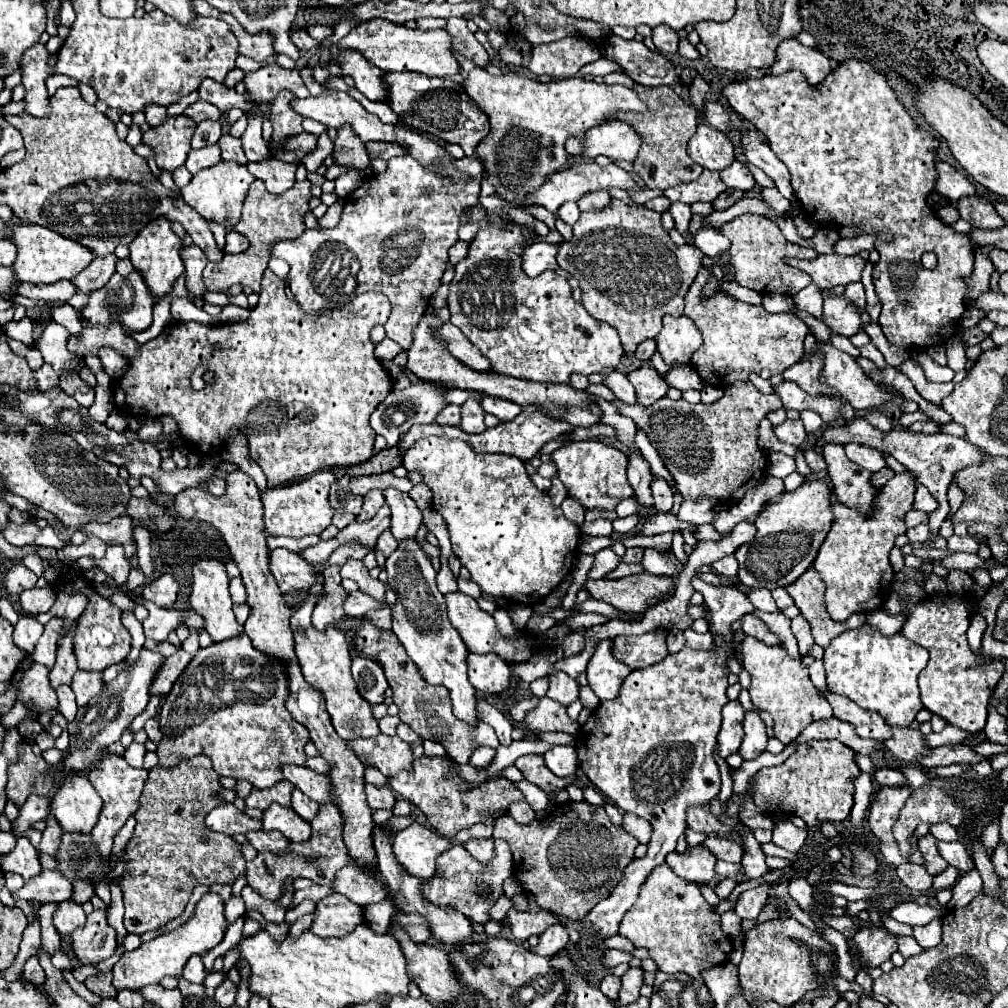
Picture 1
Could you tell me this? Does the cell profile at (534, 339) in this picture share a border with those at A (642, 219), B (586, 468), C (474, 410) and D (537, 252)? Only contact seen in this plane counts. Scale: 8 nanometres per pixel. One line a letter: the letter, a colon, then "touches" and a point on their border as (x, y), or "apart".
A: touches (604, 323)
B: apart
C: apart
D: touches (523, 270)

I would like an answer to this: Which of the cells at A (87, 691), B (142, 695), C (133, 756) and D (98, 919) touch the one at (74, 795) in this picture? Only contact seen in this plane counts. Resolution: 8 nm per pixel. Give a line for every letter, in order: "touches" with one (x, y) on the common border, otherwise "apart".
A: apart
B: touches (74, 772)
C: apart
D: apart

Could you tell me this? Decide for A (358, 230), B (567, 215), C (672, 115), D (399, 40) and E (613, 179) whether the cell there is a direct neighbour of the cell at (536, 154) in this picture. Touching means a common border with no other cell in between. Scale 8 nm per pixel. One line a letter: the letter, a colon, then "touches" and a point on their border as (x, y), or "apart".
A: touches (483, 163)
B: apart
C: touches (634, 92)
D: touches (457, 61)
E: touches (541, 183)

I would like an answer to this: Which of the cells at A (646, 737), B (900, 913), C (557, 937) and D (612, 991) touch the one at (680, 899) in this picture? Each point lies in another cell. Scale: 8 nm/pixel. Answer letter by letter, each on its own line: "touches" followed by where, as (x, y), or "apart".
A: touches (638, 894)
B: apart
C: apart
D: apart

